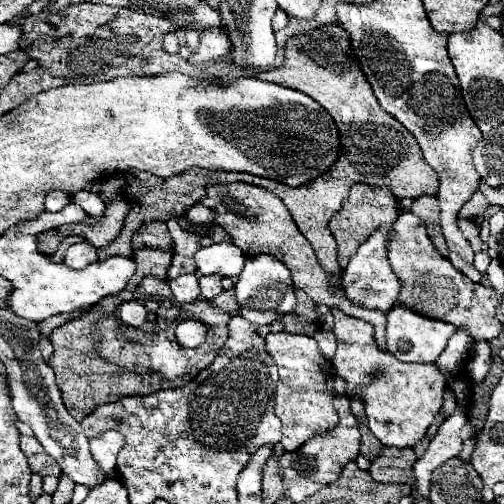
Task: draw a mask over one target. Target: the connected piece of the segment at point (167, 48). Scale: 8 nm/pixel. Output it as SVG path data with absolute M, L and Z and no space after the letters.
M174 32L164 34L164 38L162 38L162 48L164 48L164 52L168 52L168 54L178 54L178 50L180 50L178 36L176 36Z

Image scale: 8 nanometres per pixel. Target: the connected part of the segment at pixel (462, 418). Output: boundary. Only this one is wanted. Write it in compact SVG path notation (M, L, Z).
M452 382L450 386L456 392L458 398L458 408L454 414L450 414L444 424L440 426L440 430L436 432L436 436L432 438L432 442L428 444L426 454L414 464L414 476L416 476L416 492L422 498L428 498L430 492L430 474L434 468L438 468L442 462L454 458L460 454L462 450L462 438L460 438L460 430L466 424L466 408L464 408L464 400L468 396L468 384L466 382Z

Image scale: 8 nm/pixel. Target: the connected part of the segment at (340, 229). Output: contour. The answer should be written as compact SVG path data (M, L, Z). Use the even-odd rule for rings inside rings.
M366 184L352 186L352 192L350 192L348 200L340 208L340 212L336 212L330 220L330 230L332 230L332 234L336 238L336 244L338 244L338 264L340 264L340 268L346 268L350 258L356 254L358 246L372 232L376 232L384 224L394 224L398 214L400 214L398 198L388 188L374 188L374 186L366 186Z

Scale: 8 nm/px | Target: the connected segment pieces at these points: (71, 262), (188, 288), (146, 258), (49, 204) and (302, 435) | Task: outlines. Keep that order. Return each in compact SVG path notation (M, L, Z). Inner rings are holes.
M78 242L66 250L64 264L74 270L82 270L92 262L96 262L96 248L88 242Z
M184 274L168 282L172 288L174 298L184 304L184 302L194 302L200 298L200 288L198 288L198 276L196 274Z
M142 248L134 252L134 264L136 264L136 272L130 278L126 290L136 290L136 286L140 284L140 280L144 276L156 276L166 280L168 276L168 266L172 262L172 252L170 250L154 250L154 248Z
M54 192L46 198L46 210L48 212L60 212L66 204L70 202L70 196L68 194L60 194L60 192Z
M278 332L266 336L266 350L272 356L278 367L278 380L276 388L276 416L282 420L282 440L280 444L284 450L292 452L304 444L304 440L312 438L314 434L322 434L336 426L338 414L332 406L334 400L334 366L326 356L320 352L314 338Z

